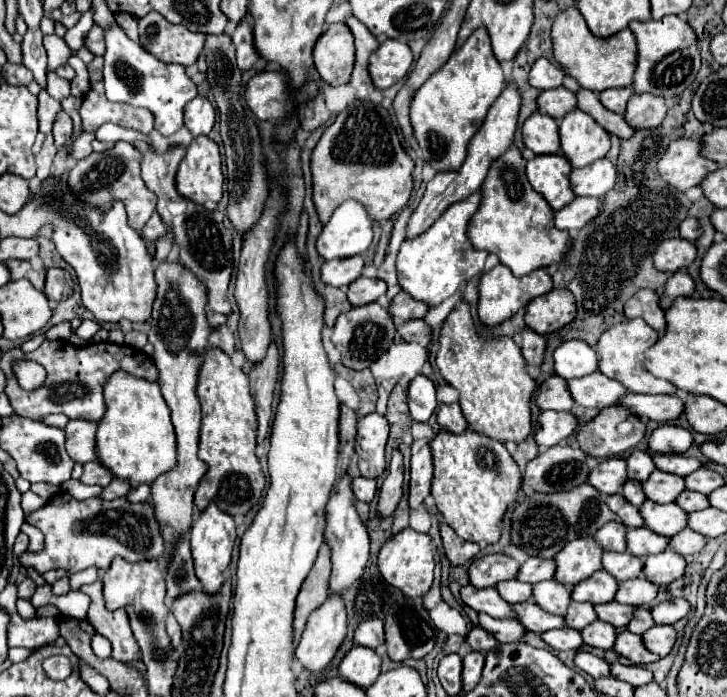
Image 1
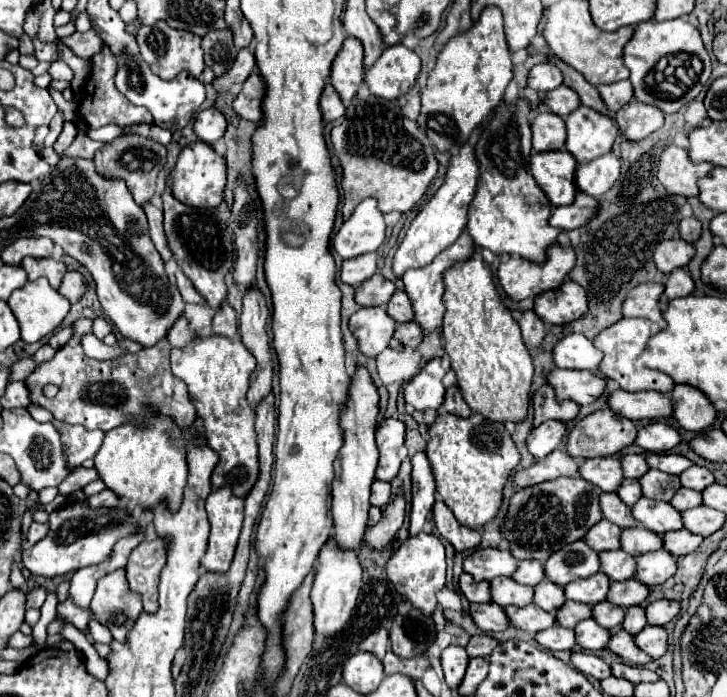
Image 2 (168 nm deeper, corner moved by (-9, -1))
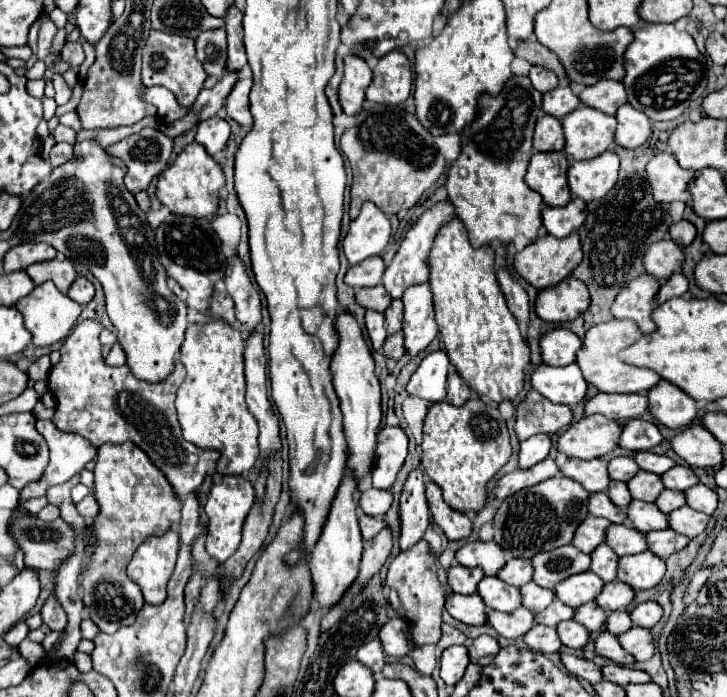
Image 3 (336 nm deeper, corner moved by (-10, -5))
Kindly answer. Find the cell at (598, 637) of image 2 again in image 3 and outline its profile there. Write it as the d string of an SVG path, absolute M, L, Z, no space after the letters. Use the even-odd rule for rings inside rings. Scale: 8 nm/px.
M575 620L561 622L557 626L557 632L559 632L561 642L569 648L581 648L583 650L589 642L589 630L585 626L579 626L579 622L575 622Z

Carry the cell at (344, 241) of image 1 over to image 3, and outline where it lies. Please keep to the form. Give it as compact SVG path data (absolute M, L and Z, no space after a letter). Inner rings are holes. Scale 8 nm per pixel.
M365 202L343 240L343 252L349 264L359 264L369 256L381 254L389 242L389 236L389 218L373 202Z

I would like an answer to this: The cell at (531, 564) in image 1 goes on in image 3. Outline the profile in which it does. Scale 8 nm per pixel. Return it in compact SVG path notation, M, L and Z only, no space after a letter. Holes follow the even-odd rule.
M511 558L511 560L507 560L507 564L503 566L503 570L501 570L497 576L499 576L503 582L507 582L507 584L519 588L519 586L531 582L531 578L533 578L531 560Z

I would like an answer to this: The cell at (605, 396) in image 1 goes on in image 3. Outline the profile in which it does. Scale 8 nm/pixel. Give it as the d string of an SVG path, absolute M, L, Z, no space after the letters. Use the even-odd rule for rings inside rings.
M541 364L531 376L531 384L539 394L549 398L553 404L567 404L567 406L581 402L589 388L577 364L569 366Z

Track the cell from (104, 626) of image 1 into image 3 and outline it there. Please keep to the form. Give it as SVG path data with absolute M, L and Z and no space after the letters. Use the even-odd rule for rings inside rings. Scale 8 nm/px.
M123 442L123 446L103 444L95 460L95 498L101 506L99 516L93 522L93 536L97 538L95 550L91 552L91 566L83 574L83 602L89 610L91 620L105 634L113 634L123 626L135 622L137 612L143 608L141 588L129 580L127 564L133 552L147 536L165 534L181 518L183 502L175 494L173 486L163 478L163 472L135 446Z

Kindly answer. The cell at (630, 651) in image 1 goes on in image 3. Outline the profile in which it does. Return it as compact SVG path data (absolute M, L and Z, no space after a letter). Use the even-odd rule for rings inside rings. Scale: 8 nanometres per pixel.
M603 630L597 636L597 640L595 640L595 652L599 656L605 656L605 658L617 662L617 664L623 664L623 666L633 666L635 664L635 658L623 650L623 646L619 644L619 638L613 636L607 630Z

